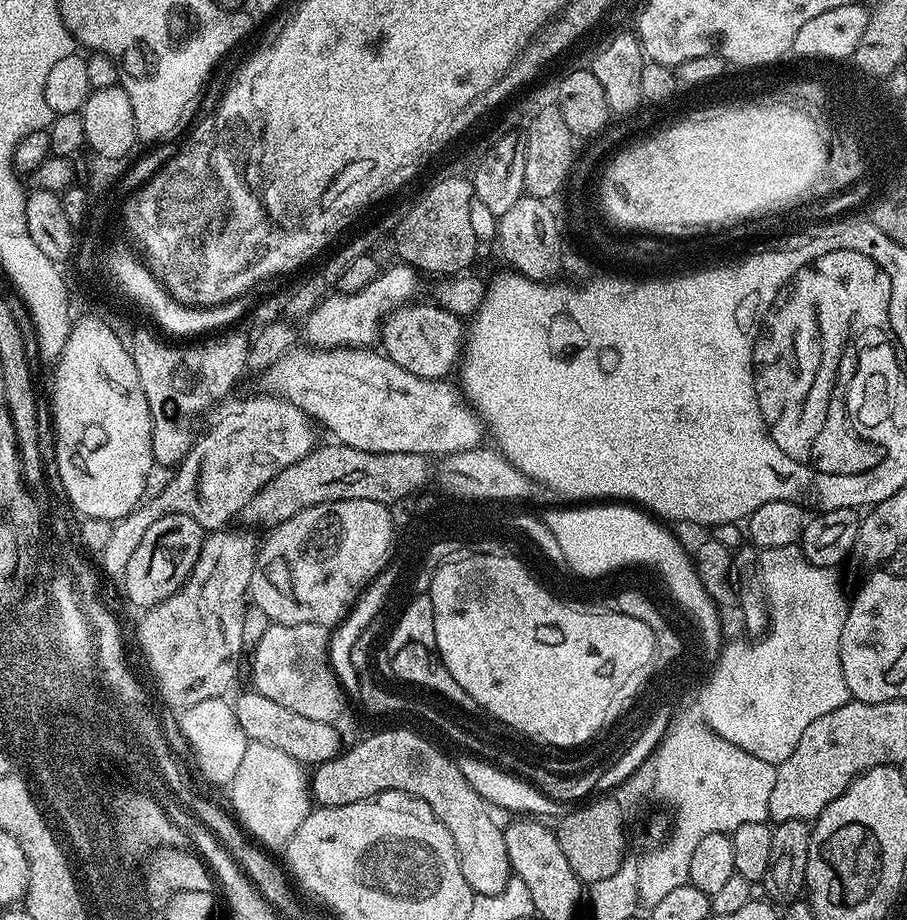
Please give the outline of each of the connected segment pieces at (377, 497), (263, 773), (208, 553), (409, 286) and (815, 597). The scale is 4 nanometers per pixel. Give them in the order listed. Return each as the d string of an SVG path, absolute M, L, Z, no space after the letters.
M339 442L331 443L325 448L315 447L308 456L265 485L244 508L243 518L272 526L288 520L303 508L329 504L335 500L373 500L392 506L395 500L415 497L432 472L433 461L422 454L367 452L354 450Z
M249 743L246 755L242 758L242 766L238 766L238 774L230 785L231 811L238 817L247 835L255 838L261 845L287 845L294 830L298 830L309 812L313 811L310 784L305 777L304 780L300 777L300 772L301 764L290 758L290 754L274 746Z
M209 531L205 535L196 565L184 585L161 604L147 609L136 628L136 644L152 675L151 687L154 692L156 687L161 702L168 708L183 710L215 696L223 697L224 691L236 680L240 654L246 650L242 640L242 622L244 611L250 604L248 587L252 581L252 571L256 569L258 540L256 544L256 536L252 532L230 531Z
M396 262L393 268L386 267L364 289L357 292L337 291L327 295L314 311L309 313L303 321L304 334L302 336L312 344L320 344L325 349L333 348L364 348L372 346L378 340L378 333L386 317L396 309L405 307L409 302L417 299L416 291L420 288L421 277L417 269L403 263Z
M800 544L761 551L759 570L767 592L771 623L766 634L752 640L753 644L728 644L719 653L718 663L704 684L709 683L700 700L699 719L714 735L746 750L746 754L754 754L754 758L779 766L794 754L798 738L806 734L806 726L810 726L814 718L838 710L838 706L847 704L850 699L840 661L842 626L850 604L846 598L844 601L837 573L831 568L815 568L804 556Z

